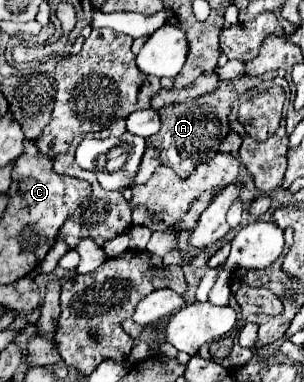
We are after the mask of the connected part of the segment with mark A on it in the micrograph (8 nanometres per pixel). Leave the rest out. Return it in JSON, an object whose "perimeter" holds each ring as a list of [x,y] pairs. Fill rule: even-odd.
{"perimeter":[[[219,81],[215,91],[211,91],[209,95],[201,95],[197,99],[159,109],[161,131],[147,141],[153,147],[159,147],[163,165],[171,167],[181,179],[185,179],[199,163],[213,157],[219,151],[225,133],[229,131],[227,115],[231,111],[231,103],[241,95],[243,85],[245,81]]]}

